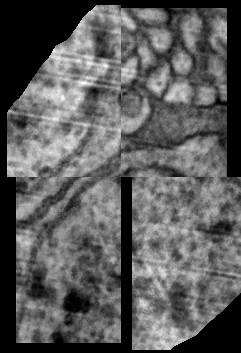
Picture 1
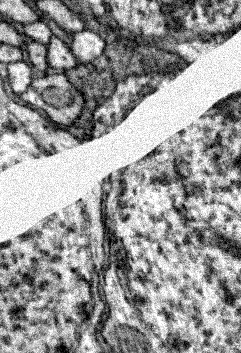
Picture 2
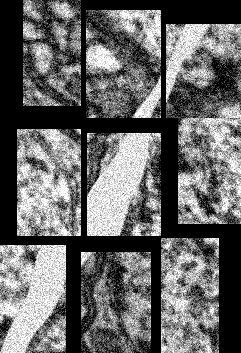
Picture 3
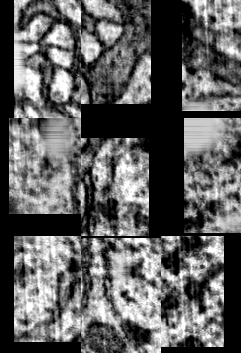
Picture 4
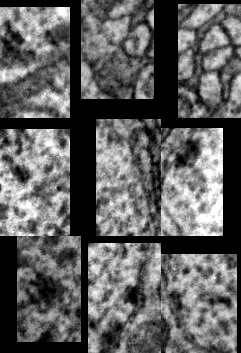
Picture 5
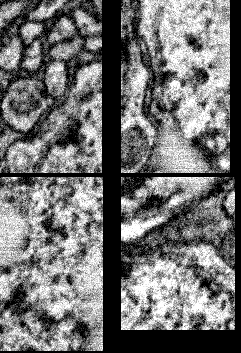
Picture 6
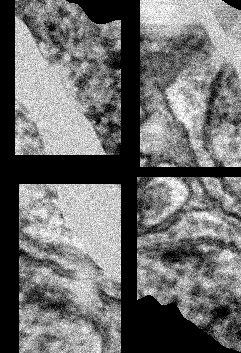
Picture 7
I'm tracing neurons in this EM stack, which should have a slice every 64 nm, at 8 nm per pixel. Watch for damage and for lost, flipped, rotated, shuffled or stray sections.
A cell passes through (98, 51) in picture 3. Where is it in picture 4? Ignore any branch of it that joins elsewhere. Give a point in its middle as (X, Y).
(110, 33)

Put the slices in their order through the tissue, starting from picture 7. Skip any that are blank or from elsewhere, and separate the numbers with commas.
7, 1, 4, 5, 6, 2, 3

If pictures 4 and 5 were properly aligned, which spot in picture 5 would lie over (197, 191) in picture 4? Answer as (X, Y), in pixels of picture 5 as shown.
(54, 205)

